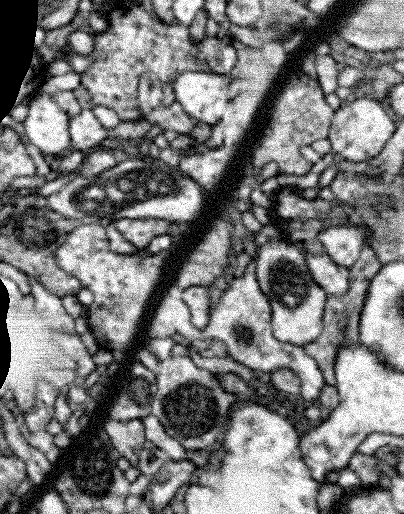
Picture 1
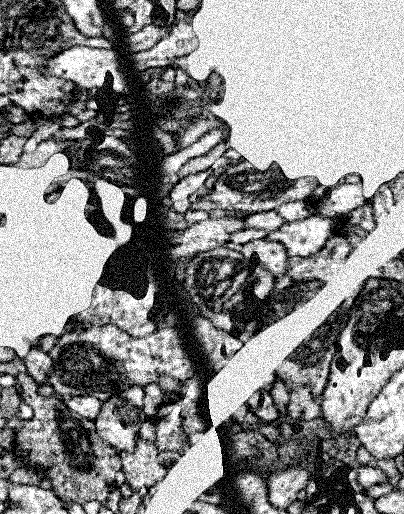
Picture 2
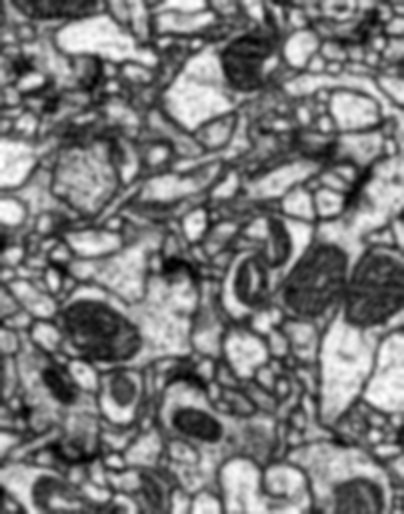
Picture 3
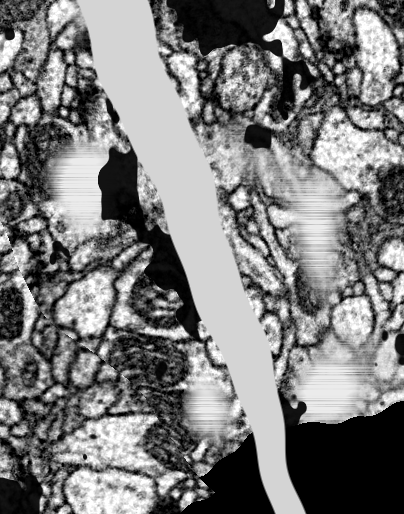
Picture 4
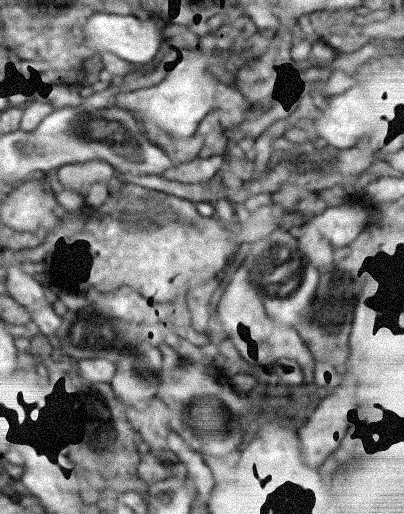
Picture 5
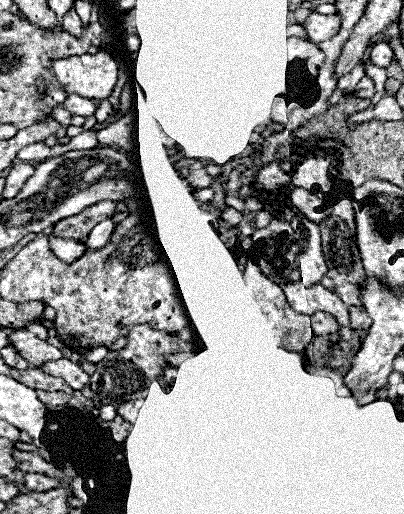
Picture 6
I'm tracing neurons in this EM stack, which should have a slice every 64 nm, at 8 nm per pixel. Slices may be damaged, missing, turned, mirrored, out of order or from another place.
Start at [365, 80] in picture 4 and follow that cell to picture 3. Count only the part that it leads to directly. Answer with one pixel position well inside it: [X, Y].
[99, 36]

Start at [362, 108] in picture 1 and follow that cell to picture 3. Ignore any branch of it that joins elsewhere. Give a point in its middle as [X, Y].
[353, 112]

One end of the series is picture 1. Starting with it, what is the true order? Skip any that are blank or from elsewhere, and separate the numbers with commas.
1, 6, 5, 2, 4, 3

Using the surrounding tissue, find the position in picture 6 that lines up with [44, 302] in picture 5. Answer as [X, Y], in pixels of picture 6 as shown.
[68, 362]

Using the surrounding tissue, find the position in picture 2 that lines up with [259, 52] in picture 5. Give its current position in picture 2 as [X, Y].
[186, 104]

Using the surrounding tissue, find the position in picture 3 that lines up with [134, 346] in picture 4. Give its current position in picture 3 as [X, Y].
[295, 288]

